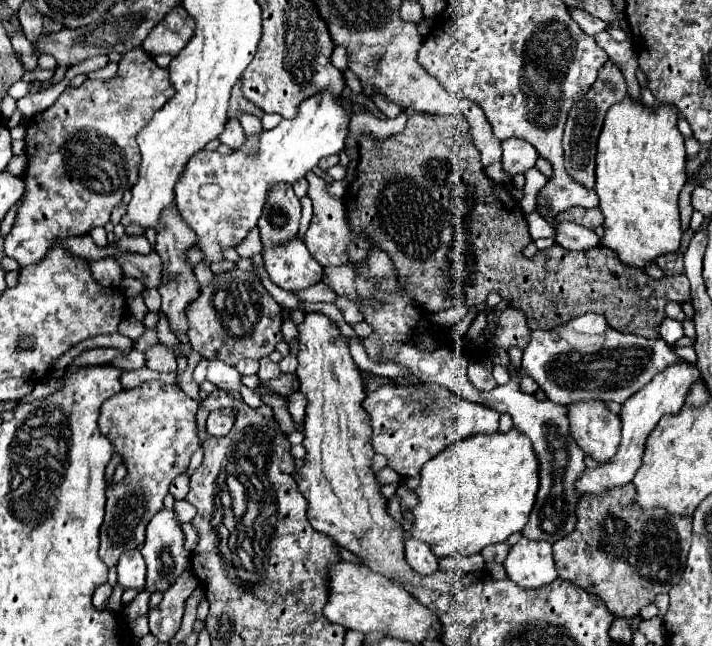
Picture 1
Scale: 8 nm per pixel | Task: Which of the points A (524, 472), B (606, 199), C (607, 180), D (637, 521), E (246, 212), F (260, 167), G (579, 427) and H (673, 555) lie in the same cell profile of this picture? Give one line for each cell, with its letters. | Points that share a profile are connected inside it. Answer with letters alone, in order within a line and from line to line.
A
B C
D H
E F
G

